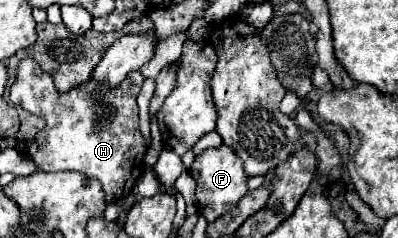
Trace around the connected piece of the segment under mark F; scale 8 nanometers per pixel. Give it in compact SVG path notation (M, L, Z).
M225 144L221 148L209 148L201 156L197 156L189 172L197 182L197 204L201 208L199 214L207 222L213 222L219 216L223 216L225 212L229 212L231 208L235 208L237 202L249 192L247 190L249 176L243 172L243 162L235 154L235 150Z

